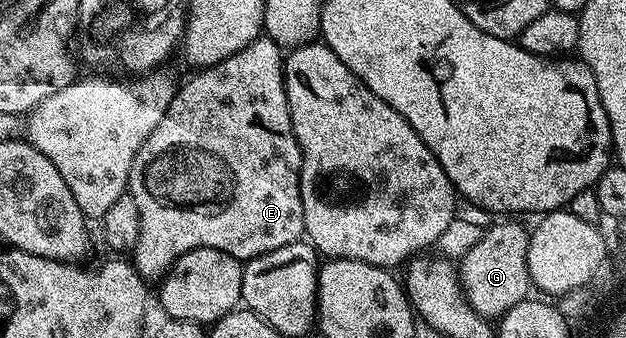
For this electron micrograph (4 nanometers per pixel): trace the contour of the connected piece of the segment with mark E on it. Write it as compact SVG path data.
M261 35L256 41L249 43L249 47L237 51L237 55L229 55L229 59L225 59L221 63L200 68L196 72L199 73L196 77L189 78L184 85L182 82L176 88L173 103L169 103L169 111L165 111L161 123L157 123L157 127L153 127L149 137L141 143L141 147L133 159L127 180L128 190L133 203L137 203L137 215L139 216L139 233L135 236L133 264L140 277L144 279L162 278L177 258L194 249L213 247L238 257L240 261L246 263L252 257L260 257L269 251L277 251L277 247L285 247L304 236L305 215L301 211L301 187L299 186L299 170L303 168L303 152L299 150L295 133L291 129L287 88L283 86L284 60L284 50L270 37Z

